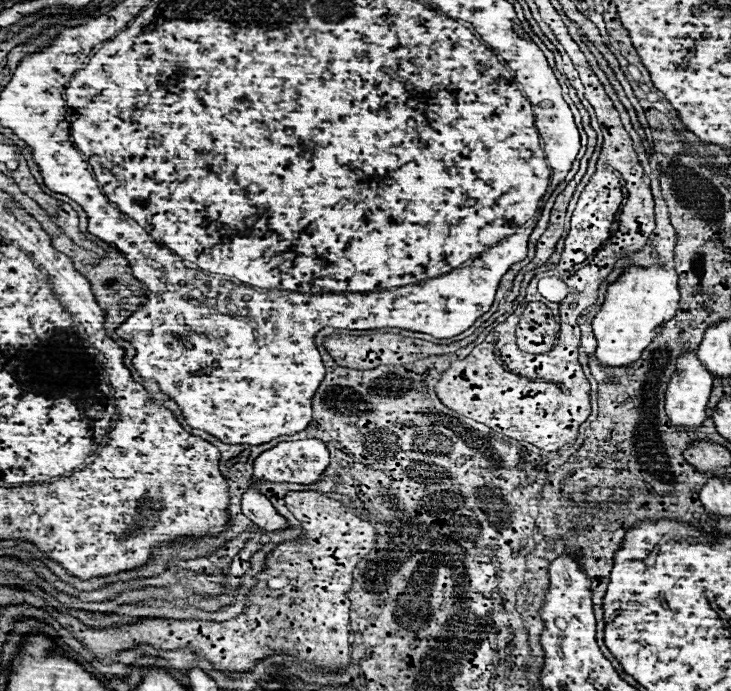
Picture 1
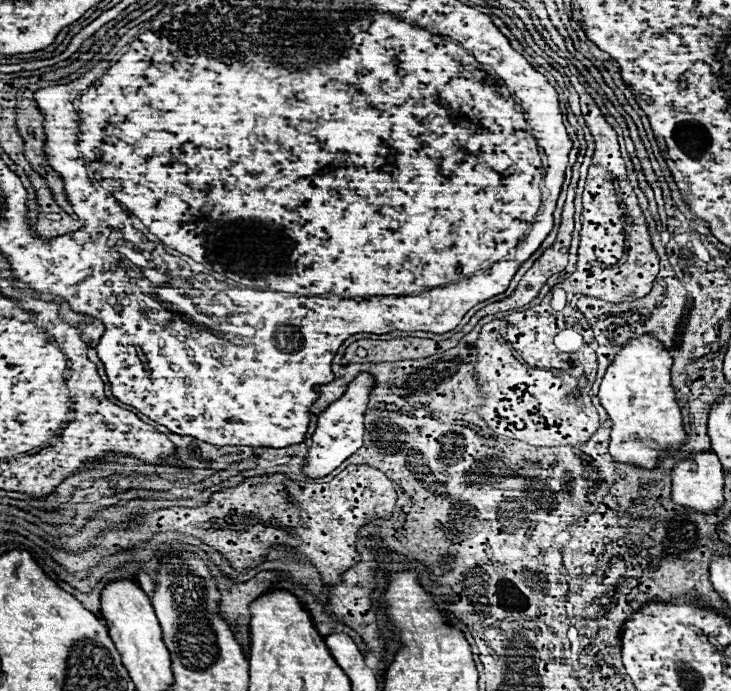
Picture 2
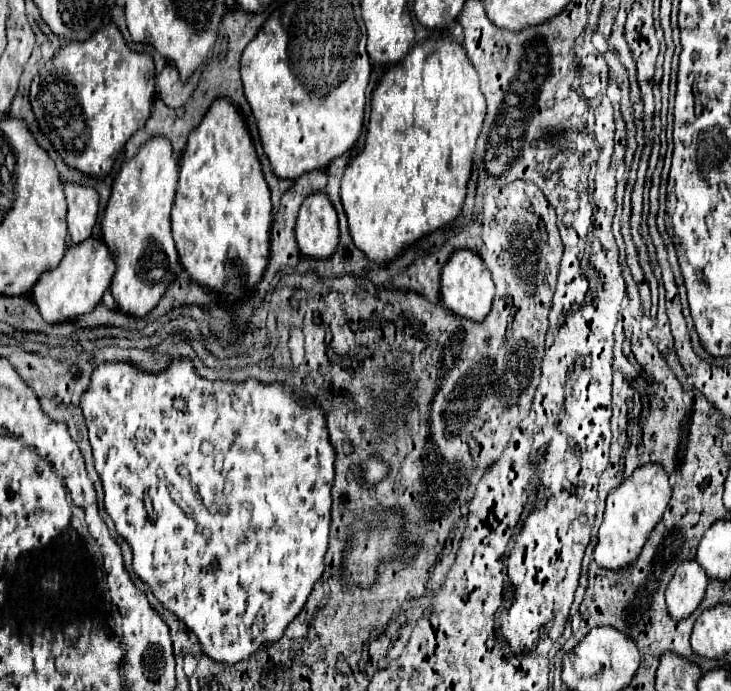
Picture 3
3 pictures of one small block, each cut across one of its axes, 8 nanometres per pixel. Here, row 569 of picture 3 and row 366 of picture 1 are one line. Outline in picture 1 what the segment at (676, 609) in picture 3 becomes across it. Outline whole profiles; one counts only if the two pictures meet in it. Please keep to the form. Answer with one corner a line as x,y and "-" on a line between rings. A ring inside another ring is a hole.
686,352
678,360
676,374
672,376
666,390
666,416
670,418
672,426
684,428
684,430
700,428
706,420
706,406
710,400
710,392
712,392
712,376
704,370
704,366
700,364
694,352

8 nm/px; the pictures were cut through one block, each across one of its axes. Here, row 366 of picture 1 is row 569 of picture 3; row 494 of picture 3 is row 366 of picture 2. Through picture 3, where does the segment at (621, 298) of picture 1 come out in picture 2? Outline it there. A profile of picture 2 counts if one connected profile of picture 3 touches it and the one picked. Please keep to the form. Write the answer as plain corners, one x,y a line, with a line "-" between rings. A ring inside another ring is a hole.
648,334
626,342
608,366
598,398
612,420
610,454
614,460
652,470
660,458
678,452
686,440
680,408
670,386
670,366
672,356
664,344

